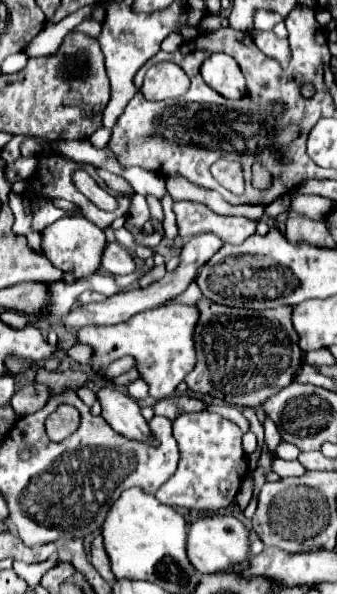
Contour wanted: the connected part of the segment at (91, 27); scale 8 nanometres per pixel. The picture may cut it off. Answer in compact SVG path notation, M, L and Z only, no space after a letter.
M87 18L87 20L85 20L83 24L79 24L75 30L77 30L77 32L85 32L85 34L97 38L99 32L101 32L101 22L97 22L97 20L93 20L93 18Z

